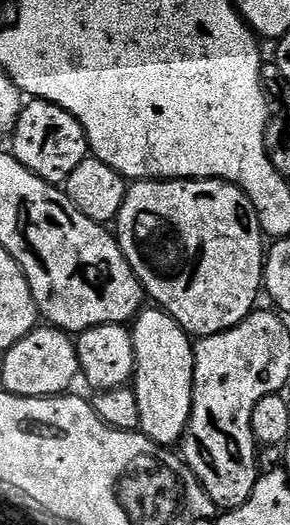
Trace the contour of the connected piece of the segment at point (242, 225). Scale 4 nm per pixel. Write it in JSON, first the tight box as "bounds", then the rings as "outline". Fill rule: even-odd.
{"bounds":[115,179,267,337],"outline":[[[167,179],[164,181],[137,181],[126,190],[125,200],[121,206],[121,212],[115,220],[115,238],[121,244],[121,252],[127,257],[131,269],[136,273],[137,280],[145,288],[145,294],[150,300],[153,299],[158,308],[166,311],[168,315],[181,326],[191,337],[204,337],[214,335],[220,331],[231,329],[239,325],[249,315],[253,314],[258,306],[257,294],[263,291],[265,277],[265,257],[267,254],[266,244],[263,242],[261,226],[257,220],[255,209],[251,201],[233,183],[225,183],[221,179]]]}

